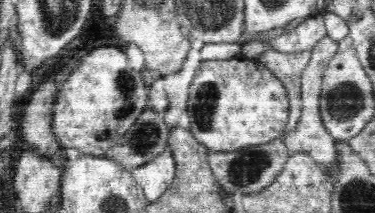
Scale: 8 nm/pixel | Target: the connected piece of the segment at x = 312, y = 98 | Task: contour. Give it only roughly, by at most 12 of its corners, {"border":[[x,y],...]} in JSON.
{"border":[[339,43],[312,47],[302,71],[302,114],[282,136],[290,153],[304,151],[327,171],[335,140],[322,124],[323,73]]}

